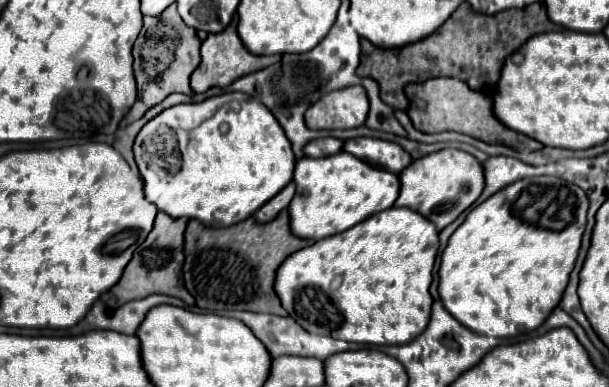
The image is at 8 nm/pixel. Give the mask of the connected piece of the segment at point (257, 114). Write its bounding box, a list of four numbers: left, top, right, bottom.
[134,92,296,226]

